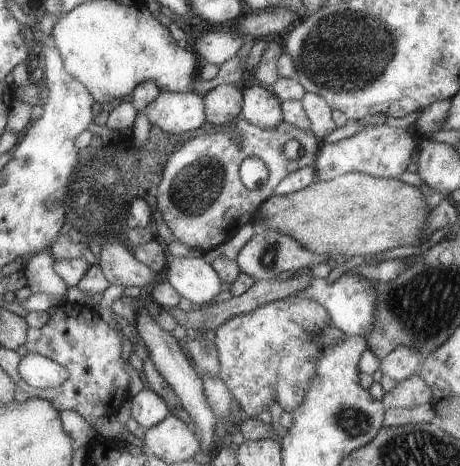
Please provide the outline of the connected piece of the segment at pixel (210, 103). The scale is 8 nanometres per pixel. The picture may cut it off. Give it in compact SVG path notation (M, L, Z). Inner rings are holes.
M220 84L203 94L206 121L226 126L241 112L242 90L232 84Z

